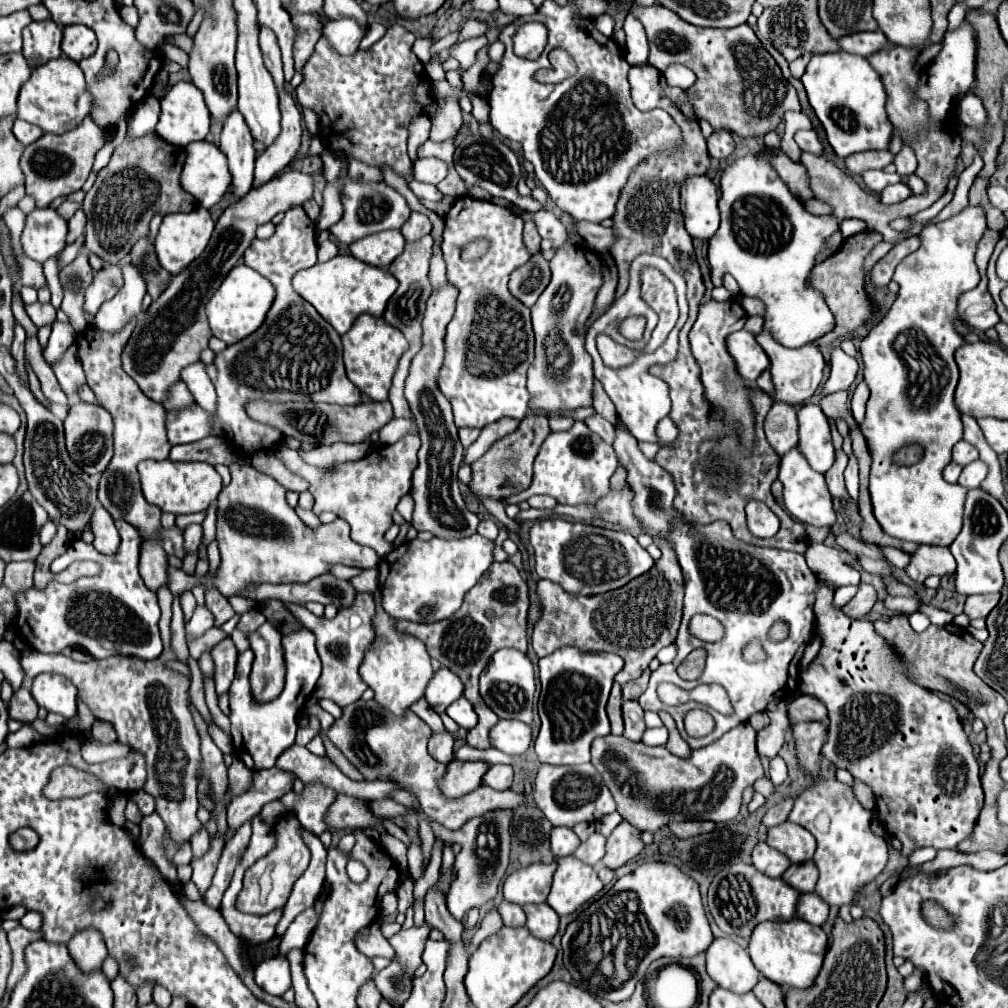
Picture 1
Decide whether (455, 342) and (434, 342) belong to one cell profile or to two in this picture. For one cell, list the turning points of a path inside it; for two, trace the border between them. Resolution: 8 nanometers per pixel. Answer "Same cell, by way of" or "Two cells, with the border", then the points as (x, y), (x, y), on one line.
Two cells, with the border (455, 288), (459, 290), (459, 295), (454, 316), (446, 329), (444, 362), (437, 378), (438, 389), (446, 397)

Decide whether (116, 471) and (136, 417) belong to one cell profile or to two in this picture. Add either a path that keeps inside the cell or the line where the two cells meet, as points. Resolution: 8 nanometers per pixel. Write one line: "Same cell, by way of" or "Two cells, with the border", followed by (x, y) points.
Same cell, by way of (134, 447)

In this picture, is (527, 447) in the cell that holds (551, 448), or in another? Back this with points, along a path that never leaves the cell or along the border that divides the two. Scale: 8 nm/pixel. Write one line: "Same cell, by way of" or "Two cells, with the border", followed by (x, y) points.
Two cells, with the border (501, 500), (518, 494), (530, 486), (533, 479), (534, 459), (538, 455), (542, 443), (546, 441), (549, 432)

